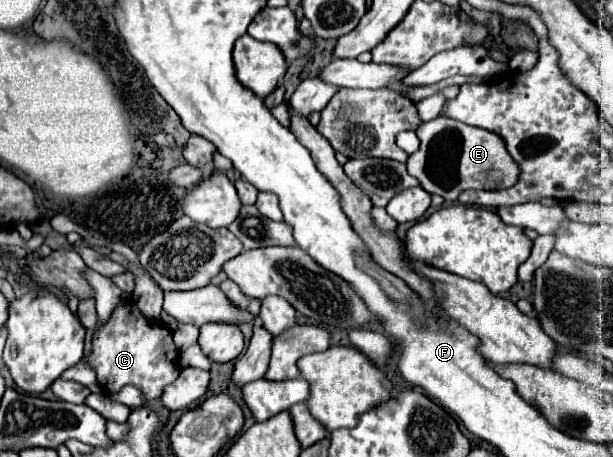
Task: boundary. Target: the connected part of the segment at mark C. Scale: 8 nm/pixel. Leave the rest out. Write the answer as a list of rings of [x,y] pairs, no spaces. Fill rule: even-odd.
[[[126,303],[114,311],[110,321],[94,331],[92,355],[88,357],[90,367],[96,371],[98,385],[106,393],[118,393],[124,385],[132,383],[142,389],[146,399],[158,399],[164,393],[164,387],[178,377],[178,351],[172,343],[172,333],[166,327],[152,325],[134,303]]]

